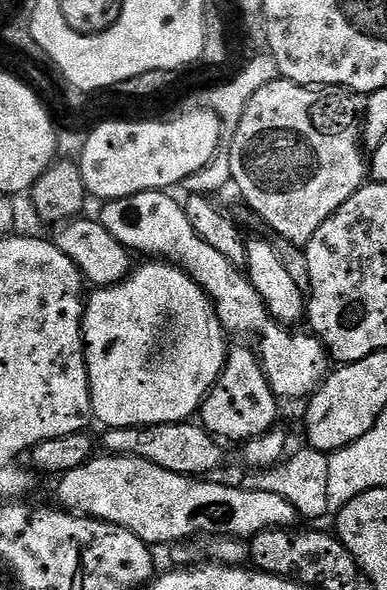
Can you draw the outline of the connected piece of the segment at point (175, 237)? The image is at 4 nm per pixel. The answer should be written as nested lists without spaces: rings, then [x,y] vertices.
[[[163,190],[105,201],[100,213],[104,230],[108,230],[108,234],[112,234],[112,238],[130,249],[131,253],[143,252],[146,255],[143,257],[161,258],[183,268],[210,295],[227,333],[239,332],[246,339],[243,341],[257,351],[262,373],[275,397],[287,396],[290,400],[299,401],[309,397],[328,372],[328,357],[322,343],[313,334],[294,332],[298,330],[279,324],[271,316],[260,294],[256,294],[256,286],[252,286],[245,271],[239,265],[228,262],[228,258],[214,247],[208,246],[208,242],[192,230],[192,222],[188,222],[188,214],[184,214],[182,204],[170,196],[173,195]]]

